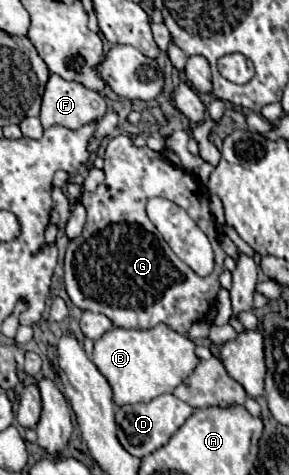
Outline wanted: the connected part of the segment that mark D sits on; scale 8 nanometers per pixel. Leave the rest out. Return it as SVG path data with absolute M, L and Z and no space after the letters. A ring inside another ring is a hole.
M162 394L154 400L150 400L148 404L130 404L130 406L120 406L118 412L116 412L116 422L120 426L120 440L122 440L122 446L138 456L138 458L144 458L148 456L150 452L158 450L160 446L164 446L170 436L186 422L186 418L190 418L192 414L192 408L178 400L174 394Z

